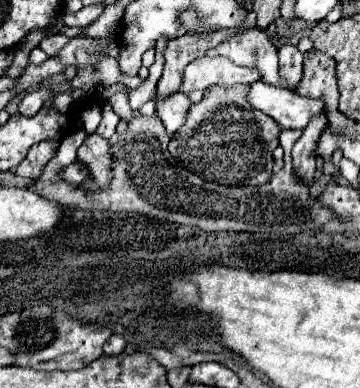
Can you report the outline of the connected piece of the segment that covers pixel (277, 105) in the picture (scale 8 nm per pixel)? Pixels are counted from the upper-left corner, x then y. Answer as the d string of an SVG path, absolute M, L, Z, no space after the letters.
M254 82L250 86L248 100L254 108L272 116L282 128L292 130L304 130L314 116L326 112L322 98L304 98L296 92L274 88L262 82Z

